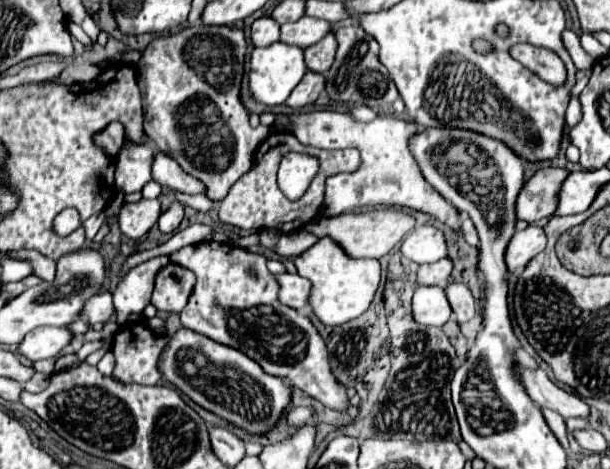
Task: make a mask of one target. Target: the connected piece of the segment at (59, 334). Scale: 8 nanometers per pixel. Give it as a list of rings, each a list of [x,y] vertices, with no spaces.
[[[39,327],[31,331],[17,347],[31,361],[55,359],[73,339],[73,333],[65,327]]]

